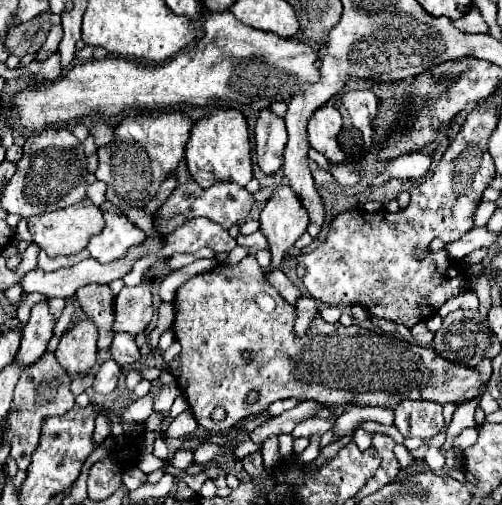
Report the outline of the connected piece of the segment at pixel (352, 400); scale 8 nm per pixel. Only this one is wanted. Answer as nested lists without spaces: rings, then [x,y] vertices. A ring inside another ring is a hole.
[[[249,254],[237,264],[217,264],[213,270],[197,274],[189,278],[175,294],[175,322],[173,334],[181,344],[179,352],[179,376],[177,386],[181,394],[187,398],[189,408],[207,432],[227,432],[233,424],[249,414],[261,414],[267,410],[271,402],[295,398],[315,400],[323,406],[381,406],[395,410],[399,402],[411,400],[431,400],[437,404],[463,404],[477,398],[483,392],[485,382],[481,380],[477,368],[469,368],[451,360],[441,358],[439,352],[427,346],[409,344],[399,340],[393,334],[375,334],[373,330],[361,326],[341,326],[339,322],[329,324],[319,314],[311,322],[307,334],[299,340],[293,334],[295,322],[295,306],[287,306],[287,302],[279,296],[273,286],[267,282],[267,270],[257,264],[255,254]],[[243,352],[251,352],[251,362],[241,358]],[[251,390],[259,390],[257,406],[245,406],[245,396]],[[215,406],[223,406],[227,410],[227,418],[223,422],[213,422],[211,412]]]

